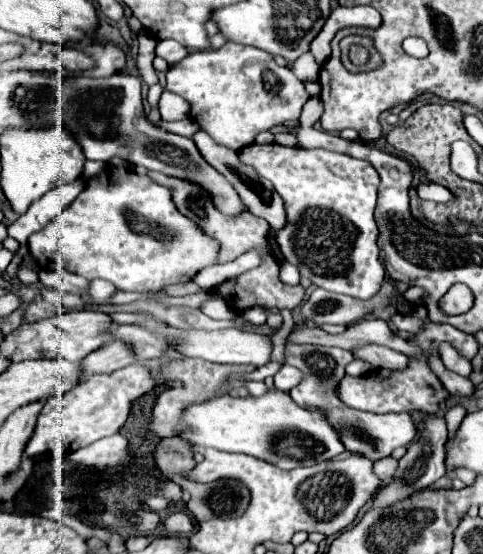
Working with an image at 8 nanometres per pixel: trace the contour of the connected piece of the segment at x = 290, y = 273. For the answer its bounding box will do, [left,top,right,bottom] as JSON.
[281,262,299,284]

